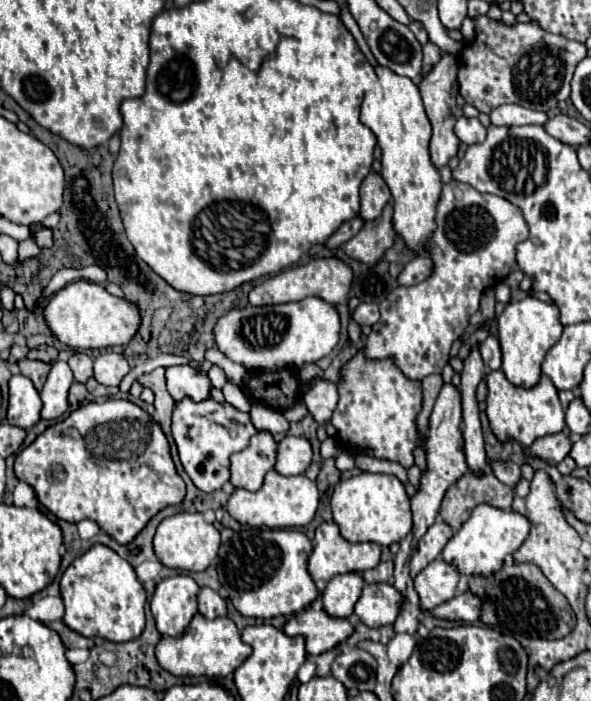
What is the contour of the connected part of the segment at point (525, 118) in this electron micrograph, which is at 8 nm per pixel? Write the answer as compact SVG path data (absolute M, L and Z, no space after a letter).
M504 104L490 112L490 120L496 126L524 126L524 124L544 124L548 116L538 110L530 110L518 104Z

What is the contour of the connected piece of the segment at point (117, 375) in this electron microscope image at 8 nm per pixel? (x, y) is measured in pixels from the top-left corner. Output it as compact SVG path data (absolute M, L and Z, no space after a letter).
M106 352L94 360L94 378L104 386L118 386L130 372L130 364L122 354Z

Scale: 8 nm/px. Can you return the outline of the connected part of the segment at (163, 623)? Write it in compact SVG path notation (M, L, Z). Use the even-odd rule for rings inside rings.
M178 574L164 578L152 596L150 610L156 620L156 628L162 636L180 636L198 612L196 594L200 586L192 576Z

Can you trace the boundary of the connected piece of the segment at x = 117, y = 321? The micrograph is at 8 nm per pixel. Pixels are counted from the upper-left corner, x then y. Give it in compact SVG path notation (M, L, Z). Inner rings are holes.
M90 280L70 282L62 290L52 294L52 298L42 308L40 316L48 324L50 332L62 344L70 348L82 348L82 350L128 344L140 326L138 306L130 304L128 300L108 294L100 284L90 282Z

